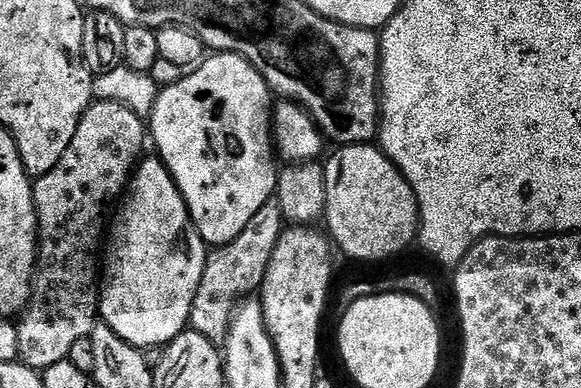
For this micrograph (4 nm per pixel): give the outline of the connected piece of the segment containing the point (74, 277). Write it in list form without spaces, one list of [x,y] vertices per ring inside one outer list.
[[[96,100],[88,105],[87,110],[82,114],[82,118],[78,122],[78,130],[74,134],[74,138],[70,138],[70,146],[66,146],[66,154],[62,154],[62,158],[58,162],[58,166],[54,166],[54,170],[50,170],[44,176],[35,177],[32,185],[32,201],[36,207],[36,227],[38,229],[38,247],[36,249],[36,271],[32,278],[32,293],[28,299],[28,304],[24,311],[19,313],[18,323],[16,324],[16,333],[18,334],[18,353],[19,363],[25,364],[28,368],[43,370],[54,366],[54,362],[62,362],[69,359],[73,354],[72,347],[79,340],[87,341],[91,337],[92,329],[98,323],[98,313],[100,311],[100,289],[102,264],[100,268],[100,247],[106,244],[106,229],[110,224],[110,213],[117,207],[118,201],[125,195],[126,189],[131,181],[133,171],[141,159],[140,151],[144,148],[144,140],[146,144],[146,124],[134,110],[130,110],[126,106],[122,106],[118,102],[106,102],[105,100]]]

